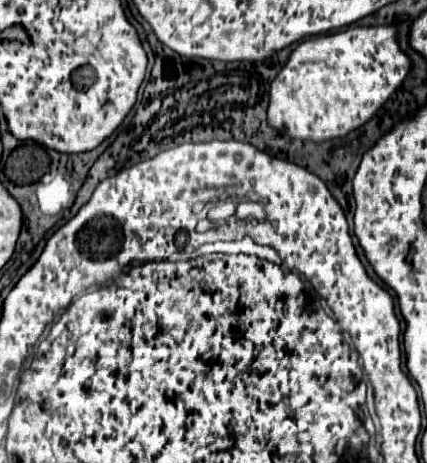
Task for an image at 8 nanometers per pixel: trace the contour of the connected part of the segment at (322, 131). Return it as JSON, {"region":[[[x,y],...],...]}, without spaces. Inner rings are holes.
{"region":[[[349,27],[343,33],[327,37],[311,37],[297,45],[289,61],[275,77],[271,85],[271,101],[267,109],[269,125],[287,133],[289,137],[303,141],[325,141],[333,137],[345,137],[353,129],[367,123],[391,93],[403,83],[411,69],[409,57],[399,49],[397,27]]]}

